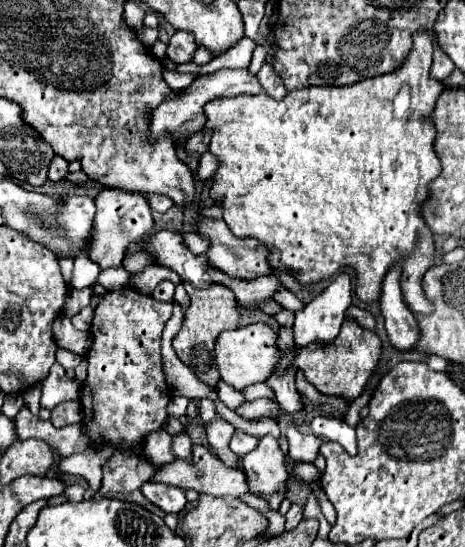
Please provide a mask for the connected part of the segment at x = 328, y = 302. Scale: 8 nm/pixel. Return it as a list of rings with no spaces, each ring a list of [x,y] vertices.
[[[339,272],[335,282],[331,282],[315,300],[311,300],[301,312],[295,312],[295,324],[293,324],[293,334],[295,334],[295,344],[307,346],[311,342],[319,342],[319,344],[329,344],[331,340],[335,340],[335,336],[339,334],[339,328],[345,320],[345,312],[351,306],[353,300],[353,286],[351,286],[351,276],[345,272]]]

